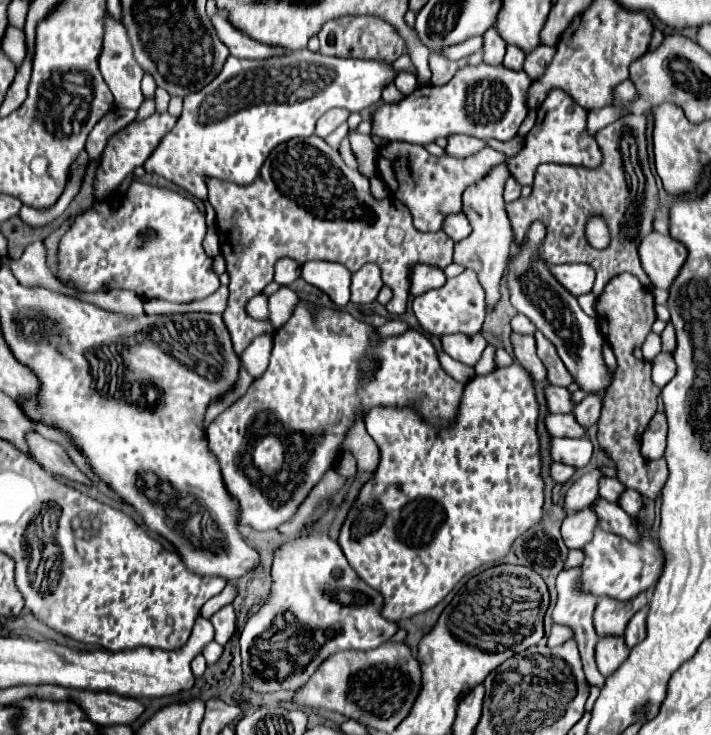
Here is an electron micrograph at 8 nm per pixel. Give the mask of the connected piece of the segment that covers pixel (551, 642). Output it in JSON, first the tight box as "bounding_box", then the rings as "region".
{"bounding_box":[547,624,573,648],"region":[[[555,624],[555,626],[553,626],[553,630],[551,630],[551,634],[549,634],[549,638],[547,638],[547,646],[549,646],[549,648],[555,648],[555,646],[563,644],[563,642],[565,642],[565,640],[569,640],[569,638],[573,638],[571,628]]]}

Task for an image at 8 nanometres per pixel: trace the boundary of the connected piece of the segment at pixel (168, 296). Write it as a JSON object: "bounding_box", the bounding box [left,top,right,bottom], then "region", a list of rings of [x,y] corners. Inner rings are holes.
{"bounding_box":[59,182,219,302],"region":[[[133,182],[131,188],[115,198],[111,204],[109,202],[95,202],[89,210],[85,210],[81,216],[77,216],[77,220],[73,222],[73,226],[69,228],[69,232],[61,238],[59,242],[59,274],[79,286],[81,290],[85,292],[99,292],[99,290],[105,290],[105,286],[109,288],[125,288],[125,290],[133,290],[135,294],[139,294],[141,298],[163,298],[163,300],[169,300],[169,302],[193,302],[197,298],[205,298],[209,294],[213,294],[217,288],[219,288],[219,278],[217,274],[213,272],[213,260],[205,254],[201,242],[205,238],[205,216],[197,210],[197,206],[193,204],[193,200],[177,194],[177,192],[171,192],[171,190],[163,190],[163,188],[155,188],[155,186],[147,186],[143,182]]]}

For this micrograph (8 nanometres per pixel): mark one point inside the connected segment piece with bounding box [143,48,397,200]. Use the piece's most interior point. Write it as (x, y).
(227, 130)

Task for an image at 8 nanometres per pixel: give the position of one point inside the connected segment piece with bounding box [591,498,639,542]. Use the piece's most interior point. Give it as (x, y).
(610, 517)

